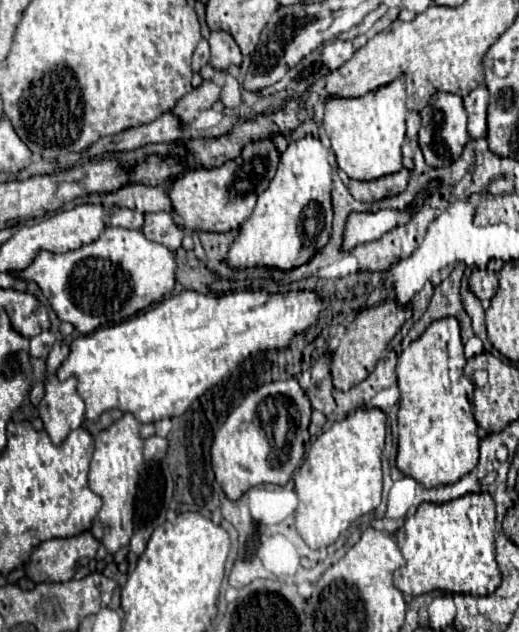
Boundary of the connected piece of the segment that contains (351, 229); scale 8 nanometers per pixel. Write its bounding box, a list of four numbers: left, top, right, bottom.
[342,180,442,250]

